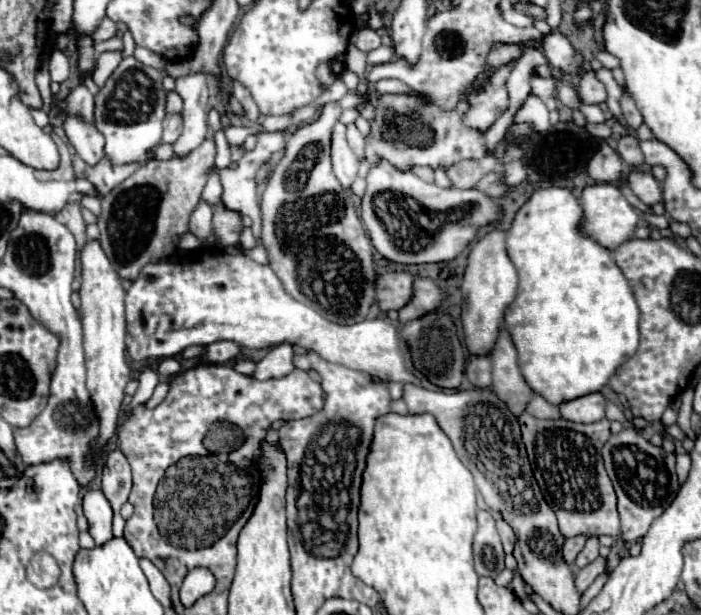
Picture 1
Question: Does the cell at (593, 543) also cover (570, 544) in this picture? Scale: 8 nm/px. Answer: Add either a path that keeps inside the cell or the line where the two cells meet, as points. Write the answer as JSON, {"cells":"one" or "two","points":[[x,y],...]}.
{"cells":"two","points":[[573,566],[575,560],[577,559],[577,556],[585,547],[585,542],[587,541],[588,537]]}

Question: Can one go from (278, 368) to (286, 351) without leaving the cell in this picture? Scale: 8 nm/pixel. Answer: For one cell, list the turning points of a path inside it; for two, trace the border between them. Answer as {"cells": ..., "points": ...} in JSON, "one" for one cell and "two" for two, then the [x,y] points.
{"cells":"one","points":[[277,359]]}

